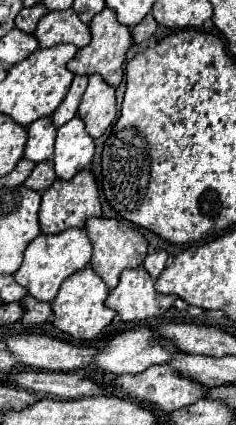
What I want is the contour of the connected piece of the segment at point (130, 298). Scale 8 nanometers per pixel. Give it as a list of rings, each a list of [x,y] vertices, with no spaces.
[[[138,266],[122,272],[118,286],[106,298],[106,306],[116,310],[124,322],[138,322],[164,314],[176,298],[156,292],[146,268]]]

